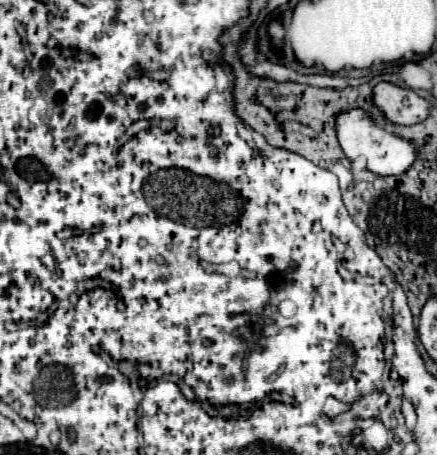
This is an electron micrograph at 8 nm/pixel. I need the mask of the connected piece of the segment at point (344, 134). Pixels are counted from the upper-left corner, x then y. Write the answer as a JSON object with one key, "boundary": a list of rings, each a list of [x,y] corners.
{"boundary":[[[349,110],[349,112],[339,114],[337,116],[337,136],[339,136],[343,150],[347,150],[349,160],[355,160],[357,156],[365,156],[367,168],[381,176],[389,176],[389,174],[397,176],[397,174],[405,172],[405,168],[409,168],[409,164],[413,164],[413,160],[417,156],[417,148],[409,140],[403,140],[399,136],[385,132],[383,128],[373,124],[365,116],[363,110]]]}

